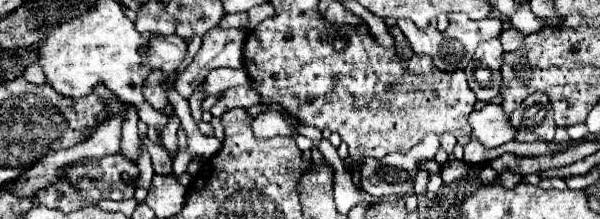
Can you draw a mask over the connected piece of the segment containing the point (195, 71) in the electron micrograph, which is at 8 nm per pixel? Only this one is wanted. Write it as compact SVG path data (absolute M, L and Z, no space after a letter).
M217 28L209 30L203 36L203 46L193 58L193 62L185 68L185 72L179 76L175 90L181 92L181 96L189 98L195 90L195 86L215 68L229 66L229 68L243 68L243 34L241 30L231 28Z

